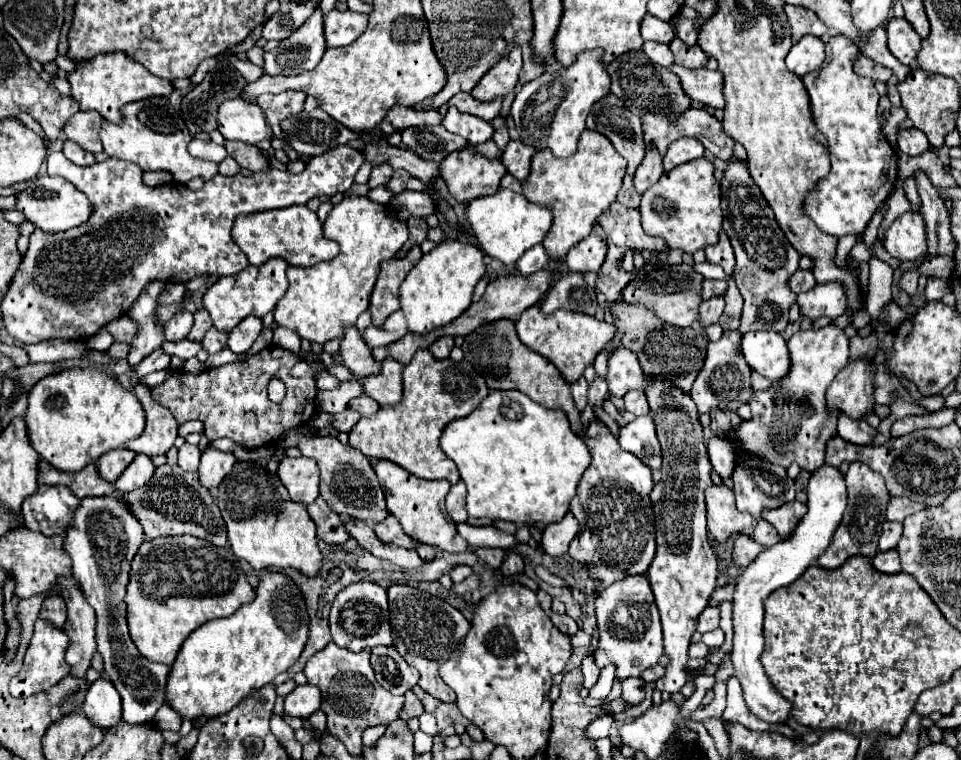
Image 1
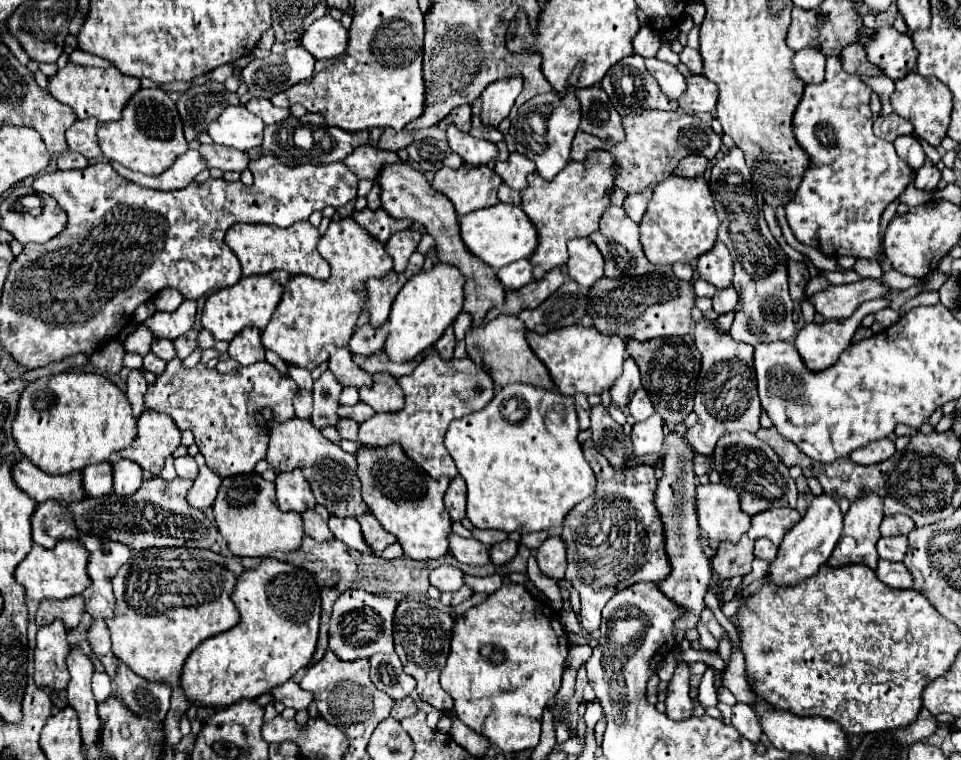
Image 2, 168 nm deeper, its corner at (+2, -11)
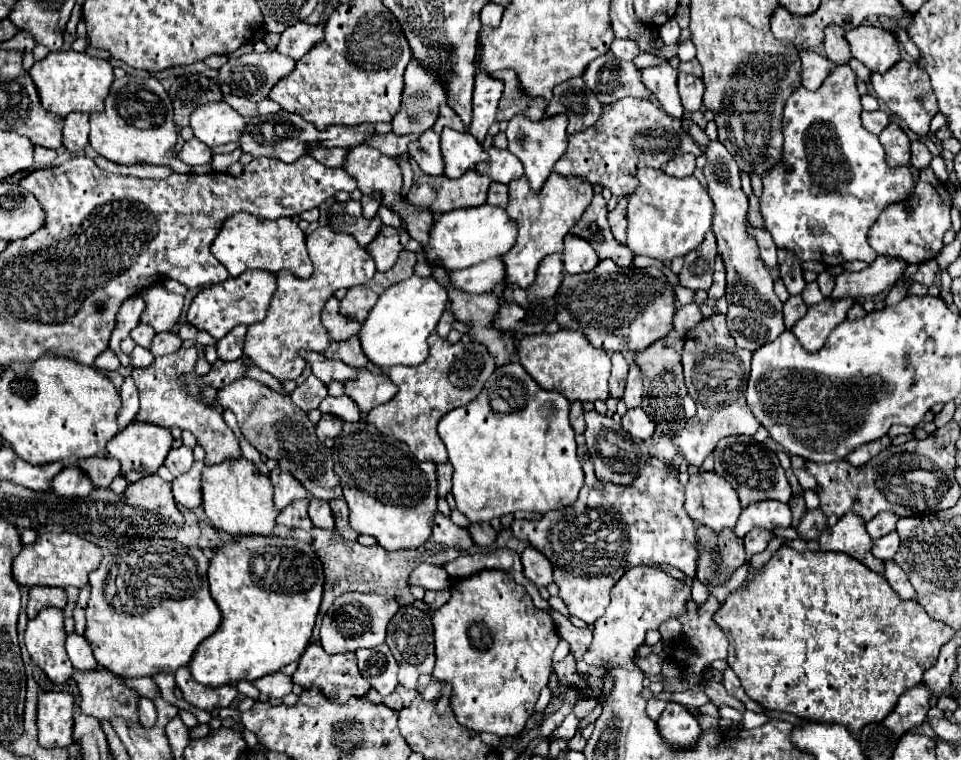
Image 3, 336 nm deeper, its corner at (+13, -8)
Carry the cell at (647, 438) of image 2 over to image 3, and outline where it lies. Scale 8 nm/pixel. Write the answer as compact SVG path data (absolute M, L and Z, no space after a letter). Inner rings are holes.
M642 408L628 410L622 416L622 428L626 428L626 432L630 432L630 436L638 440L648 440L654 434L654 422Z

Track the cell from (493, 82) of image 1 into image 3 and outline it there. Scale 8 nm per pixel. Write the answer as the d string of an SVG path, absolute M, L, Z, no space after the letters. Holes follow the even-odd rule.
M476 68L476 86L474 86L474 116L468 132L478 140L484 142L488 128L496 122L496 108L498 100L504 92L502 80L492 78L482 68Z

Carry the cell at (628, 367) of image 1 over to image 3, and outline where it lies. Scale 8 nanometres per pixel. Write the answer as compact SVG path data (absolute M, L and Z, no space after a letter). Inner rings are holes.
M622 352L612 354L612 374L610 374L610 396L620 400L624 394L624 384L628 376L628 360Z

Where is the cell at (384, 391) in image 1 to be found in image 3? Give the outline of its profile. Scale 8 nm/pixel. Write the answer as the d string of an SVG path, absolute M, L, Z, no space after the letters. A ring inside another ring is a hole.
M358 368L358 378L346 380L346 394L358 404L362 414L394 398L396 386L386 374L372 374L366 368Z

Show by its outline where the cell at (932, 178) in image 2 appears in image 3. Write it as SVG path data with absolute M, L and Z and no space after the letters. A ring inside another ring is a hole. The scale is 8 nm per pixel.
M914 140L912 142L912 166L916 170L922 170L922 168L928 168L930 166L930 160L932 160L932 154L930 150L920 142L920 140Z

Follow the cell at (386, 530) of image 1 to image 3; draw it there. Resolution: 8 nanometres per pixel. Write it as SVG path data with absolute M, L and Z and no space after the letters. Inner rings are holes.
M336 498L336 500L330 500L330 508L332 508L332 514L334 514L334 520L336 520L336 530L340 532L340 536L344 540L358 540L358 532L354 532L350 528L350 512L348 512L348 504L344 498Z

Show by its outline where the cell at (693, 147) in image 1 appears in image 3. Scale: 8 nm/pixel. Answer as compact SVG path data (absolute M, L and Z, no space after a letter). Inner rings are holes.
M678 154L662 166L662 170L666 174L672 174L676 178L690 176L694 172L694 168L696 168L696 156L694 154Z

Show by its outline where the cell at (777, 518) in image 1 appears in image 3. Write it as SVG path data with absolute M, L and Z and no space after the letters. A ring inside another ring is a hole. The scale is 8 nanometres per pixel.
M764 500L764 502L754 502L742 510L734 532L738 538L744 538L744 534L748 534L752 528L774 530L788 526L792 526L792 514L788 504L776 500Z

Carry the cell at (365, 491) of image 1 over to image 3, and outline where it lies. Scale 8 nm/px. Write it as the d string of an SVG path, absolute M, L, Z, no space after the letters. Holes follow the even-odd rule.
M240 378L234 384L218 390L218 404L232 410L238 418L238 426L244 438L262 456L276 460L280 468L292 472L298 482L308 490L308 494L318 500L334 500L342 496L342 486L338 474L334 472L332 452L322 442L318 442L314 424L308 420L306 412L296 408L290 396L282 396L252 378ZM286 410L296 412L286 416Z

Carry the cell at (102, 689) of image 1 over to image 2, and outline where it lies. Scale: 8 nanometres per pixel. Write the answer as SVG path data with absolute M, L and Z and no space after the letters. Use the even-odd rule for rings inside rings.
M95 669L95 673L93 673L93 695L95 695L95 699L97 699L97 703L101 703L101 701L105 701L109 695L111 695L111 679L109 679L109 675L105 673L105 671L99 671L99 669Z

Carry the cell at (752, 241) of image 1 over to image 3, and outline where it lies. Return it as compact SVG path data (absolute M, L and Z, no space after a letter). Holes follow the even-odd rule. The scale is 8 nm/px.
M710 142L706 148L706 190L716 210L712 218L712 232L716 234L718 254L726 268L726 300L728 300L728 330L740 348L756 350L766 342L776 340L784 330L782 302L774 294L774 280L768 268L758 256L758 242L748 232L748 198L740 186L740 170L734 156L724 148L722 142Z

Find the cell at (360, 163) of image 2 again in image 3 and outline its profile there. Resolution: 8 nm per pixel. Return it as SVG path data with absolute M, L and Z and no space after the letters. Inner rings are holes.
M312 146L310 148L310 156L316 158L324 166L342 168L342 164L346 162L346 148L320 148L320 146Z

